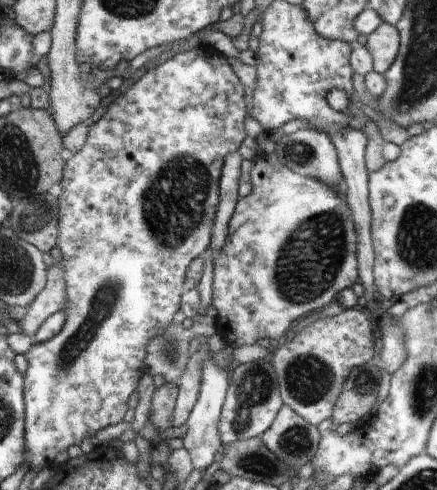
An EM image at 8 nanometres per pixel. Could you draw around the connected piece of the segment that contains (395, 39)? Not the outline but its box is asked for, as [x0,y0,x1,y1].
[365,22,401,75]

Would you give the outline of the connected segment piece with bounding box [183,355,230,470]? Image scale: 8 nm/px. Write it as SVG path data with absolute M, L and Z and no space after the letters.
M213 355L202 366L202 384L196 404L194 404L194 408L190 412L190 418L186 422L188 430L186 430L186 435L183 438L184 448L188 451L190 460L192 460L192 464L196 470L207 469L218 458L220 450L222 450L218 422L228 390L229 375L229 369L220 368L215 364Z

